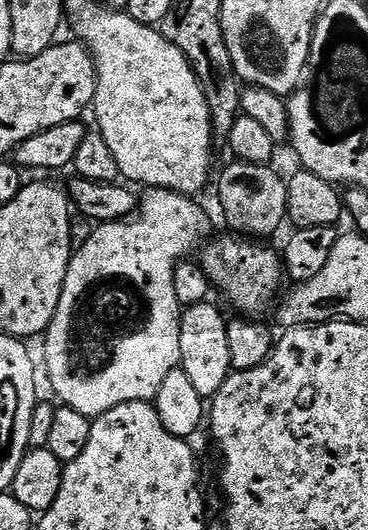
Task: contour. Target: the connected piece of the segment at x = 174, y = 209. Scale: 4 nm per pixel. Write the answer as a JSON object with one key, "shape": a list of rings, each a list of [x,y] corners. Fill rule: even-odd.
{"shape":[[[147,189],[144,194],[138,198],[134,215],[122,221],[100,224],[93,229],[85,247],[72,252],[61,299],[45,334],[47,342],[43,345],[43,361],[47,364],[47,381],[52,391],[63,400],[60,402],[66,408],[92,419],[125,403],[154,402],[157,391],[161,391],[161,383],[169,379],[169,371],[181,365],[181,306],[173,287],[173,275],[179,262],[188,256],[187,252],[208,236],[206,233],[211,229],[211,221],[206,211],[195,202],[198,200],[186,193]],[[103,273],[127,273],[127,277],[135,277],[135,281],[147,289],[153,311],[151,325],[147,325],[147,333],[143,333],[143,337],[136,341],[123,341],[119,357],[115,357],[115,365],[111,365],[103,377],[82,381],[80,377],[71,377],[73,346],[67,341],[67,325],[88,296],[94,277],[103,277]]]}

